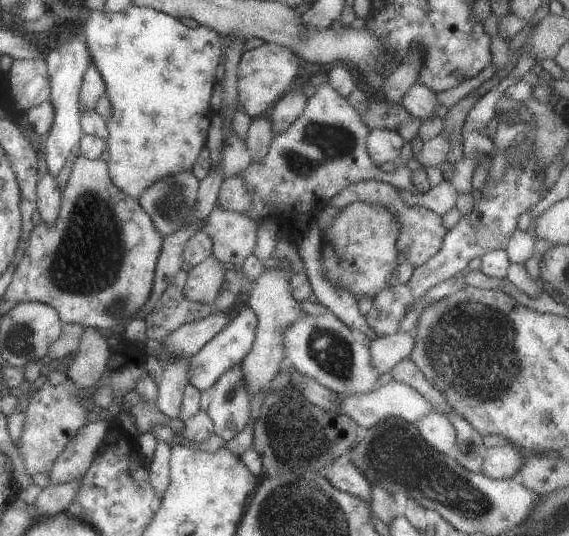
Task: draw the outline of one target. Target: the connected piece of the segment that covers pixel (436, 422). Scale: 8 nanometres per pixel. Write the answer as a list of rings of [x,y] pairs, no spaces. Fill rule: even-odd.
[[[440,412],[421,417],[415,426],[422,439],[438,453],[450,455],[456,445],[457,433],[450,420]]]

